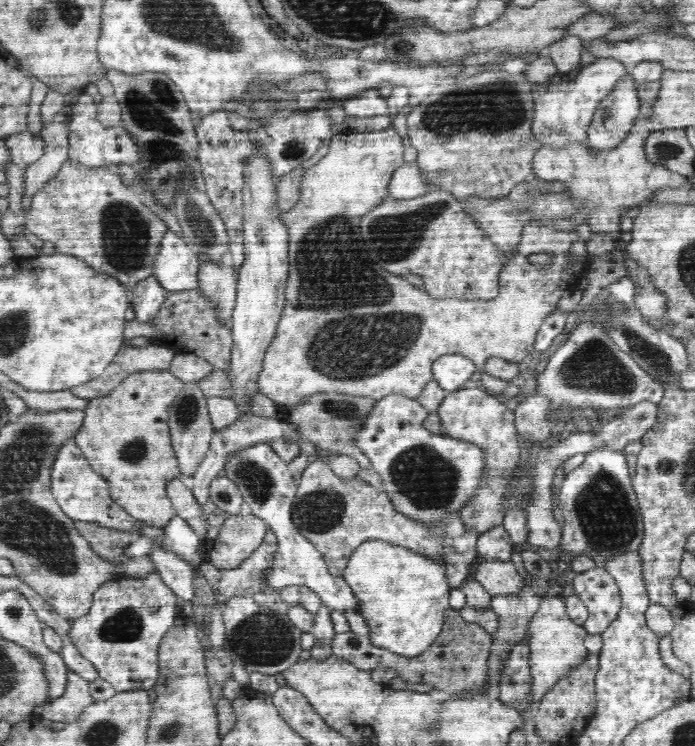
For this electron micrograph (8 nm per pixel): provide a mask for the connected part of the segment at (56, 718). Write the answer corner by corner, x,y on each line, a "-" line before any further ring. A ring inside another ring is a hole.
70,669
67,670
67,673
64,696
49,699
36,708
36,712
52,722
64,722
64,724
74,722
90,704
94,703
88,692
90,681

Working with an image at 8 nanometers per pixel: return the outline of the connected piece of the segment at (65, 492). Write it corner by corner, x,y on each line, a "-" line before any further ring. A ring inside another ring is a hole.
66,439
60,446
51,466
50,485
56,502
72,520
97,522
109,529
132,533
135,538
144,537
137,531
140,520
136,520
112,500
105,478
93,472
88,459
76,444
75,439

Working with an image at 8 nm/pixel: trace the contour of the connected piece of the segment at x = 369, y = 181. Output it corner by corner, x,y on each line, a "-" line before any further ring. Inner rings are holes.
388,127
386,128
386,130
378,130
376,132
356,132
354,130
346,131
345,134
338,134
336,137
331,138
329,140
329,143
330,143
330,148
328,148
328,154
326,154
326,156
324,156
324,158
322,158
316,165
304,171
304,174
303,174
303,177
301,178
301,183
300,183
299,201
296,203
296,206
294,206
294,208
291,208
288,212
284,213
284,216
282,216
283,223
287,224
287,226
289,227
289,240
288,240
288,262
289,262
288,274
289,276
288,276
288,282
285,288
286,304
285,304
285,307
283,308
280,320
277,322
277,329
276,329
275,335
273,336
272,340
269,342
269,345
267,346
265,350
265,354
263,356
264,364
262,364
261,366
260,374
258,374
256,378
257,386
259,386
259,392
264,394
264,396
268,396
268,398
270,398
270,400
272,400
272,402
276,404
278,410
282,414
291,412
293,409
295,409
297,405
302,404
302,402
307,402
308,398
312,397
312,394
319,394
319,393
344,393
344,394
350,394
354,396
372,397
372,399
376,399
377,401
379,401
381,398
384,398
385,396
388,396
389,394
398,393
406,397
412,397
412,399
416,399
417,396
420,396
423,386
425,384
428,384
428,382
430,382
433,379
433,373
431,369
432,369
432,366
434,365
434,361
439,356
442,356
445,354
460,353
466,356
466,358
471,358
472,361
474,361
478,371
480,371
482,374
481,384
482,386
484,386
484,388
486,388
485,389
486,392
488,392
489,394
494,394
495,396
499,396
499,397
509,396
510,394
506,394
506,392
514,392
514,388
510,388
510,386
512,385
508,381
498,379
490,375
486,375
486,370
485,370
486,363
485,362
488,360
488,358
495,357
495,356
502,357
506,359
507,361
512,361
515,363
522,362
522,360
524,360
524,358
526,358
526,356
528,356
528,354
530,354
530,352
534,350
534,341
536,340
536,334
538,334
538,330
540,330
540,326
542,326
542,323
544,322
544,320
546,320
546,318
548,318
548,315
556,309
557,302
558,300
560,300
560,298
562,298
562,294
564,294
564,292
566,292
567,290
578,291
580,280
584,278
586,272
588,271
588,265
584,265
584,263
582,263
580,259
574,259
574,257
571,257
570,246
572,246
572,242
574,240
573,234
571,232
564,232
564,230
553,230
551,227
554,226
554,224
556,224
556,220
554,220
553,222
553,220
548,219
544,222
543,217
542,217
541,222
535,222
536,218
534,218
534,212
530,212
530,210
526,210
526,212
520,212
520,214
518,214
518,212
516,212
516,208
514,208
514,204
512,204
512,202
510,202
508,198
490,198
490,197
467,198
465,202
462,203
462,205
464,207
468,206
468,210
472,210
472,214
476,214
476,218
480,218
480,222
484,222
484,226
488,226
488,230
492,230
492,234
496,234
496,238
500,238
500,246
516,246
517,248
514,248
514,250
516,250
515,251
516,254
520,254
520,255
518,255
516,259
513,258
513,261
508,260
507,265
500,272
500,278
502,280
502,284
499,286
498,294
496,294
496,296
492,299
486,300
486,299
461,299
460,297
440,297
440,298
432,297
432,294
428,293
424,288
418,289
418,287
415,287
414,285
412,285
412,283
410,283
410,281
408,281
408,279
406,279
405,277
392,274
388,271
384,271
384,269
382,269
380,265
377,265
376,263
374,263
374,261
370,260
368,254
365,252
363,248
363,242
362,242
363,239
360,234
361,221
363,220
364,214
368,214
368,212
371,212
372,208
375,208
375,206
382,204
382,202
387,199
388,186
390,186
392,174
395,174
396,170
400,170
400,168
402,168
402,166
405,164
404,163
404,150
405,150
404,138
400,137
395,132
393,127
-
540,252
545,252
550,255
550,258
552,258
553,260
551,262
551,265
548,265
547,267
536,267
532,265
530,261
528,261
529,255
537,254

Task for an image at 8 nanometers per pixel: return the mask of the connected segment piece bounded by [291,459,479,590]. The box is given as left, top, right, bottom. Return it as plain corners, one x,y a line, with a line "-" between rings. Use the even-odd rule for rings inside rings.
328,461
308,464
297,482
291,519
299,533
321,554
334,576
343,576
351,554
370,540
383,540
421,554
424,558
441,558
450,590
460,589
472,573
470,564
479,560
478,534
463,528
459,513
444,514
435,529
400,513
381,487
376,488
360,479
338,477

